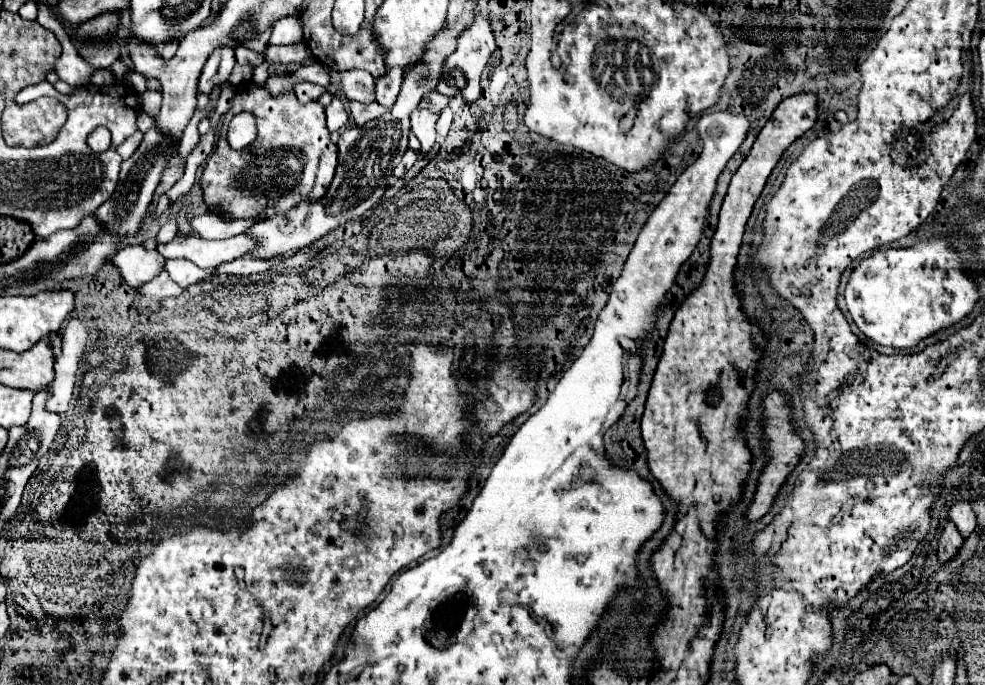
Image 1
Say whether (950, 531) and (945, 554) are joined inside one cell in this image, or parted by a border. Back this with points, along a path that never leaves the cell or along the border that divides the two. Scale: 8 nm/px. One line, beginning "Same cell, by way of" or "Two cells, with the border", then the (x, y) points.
Same cell, by way of (948, 555)

